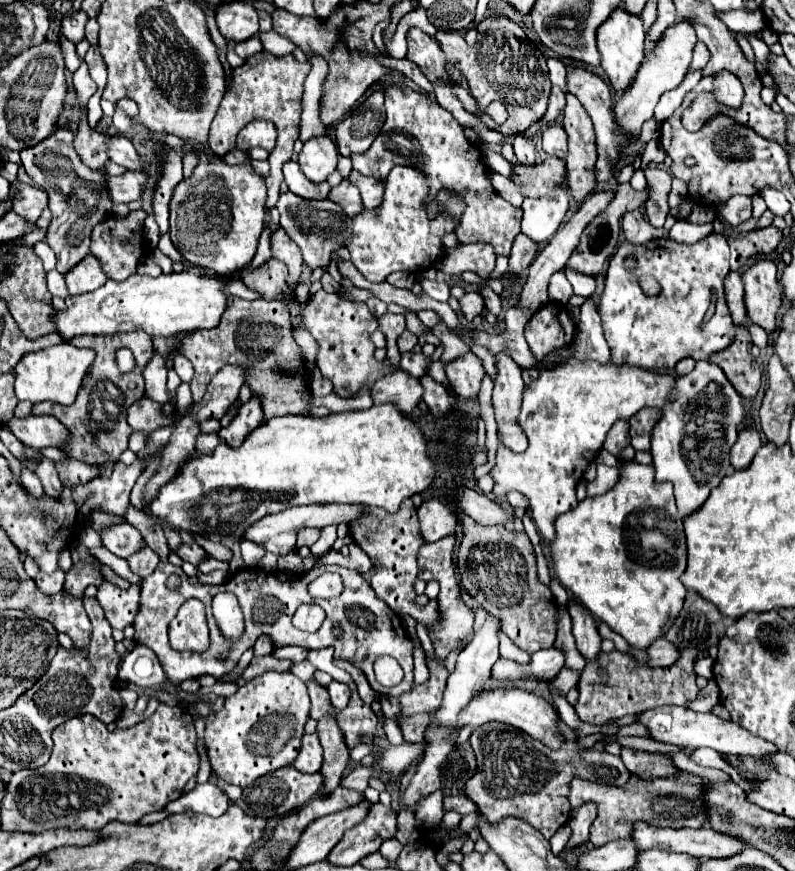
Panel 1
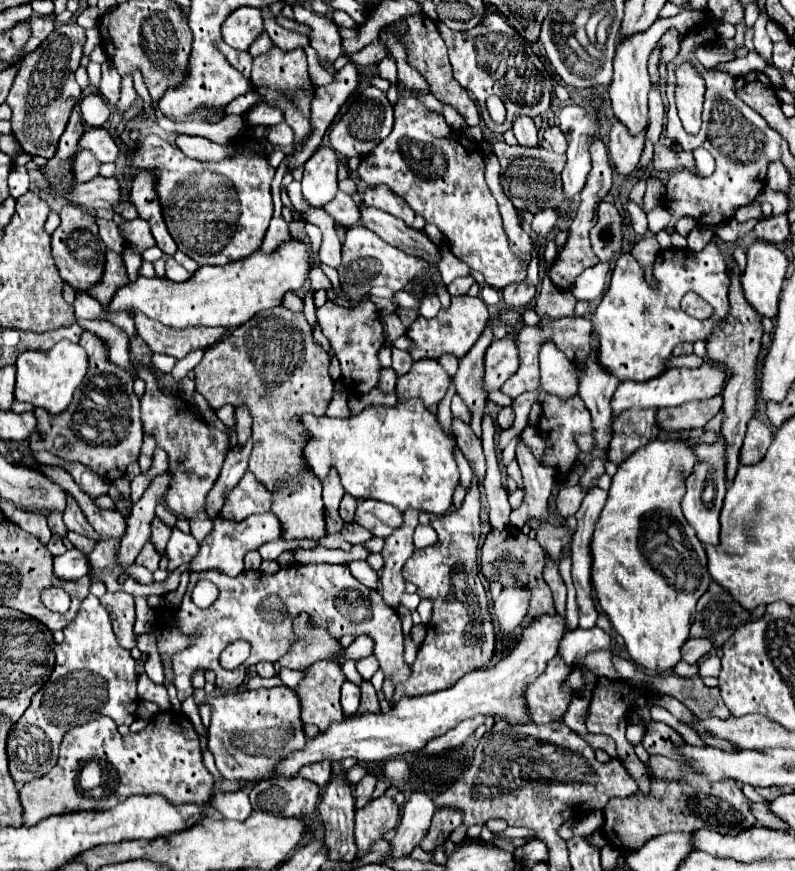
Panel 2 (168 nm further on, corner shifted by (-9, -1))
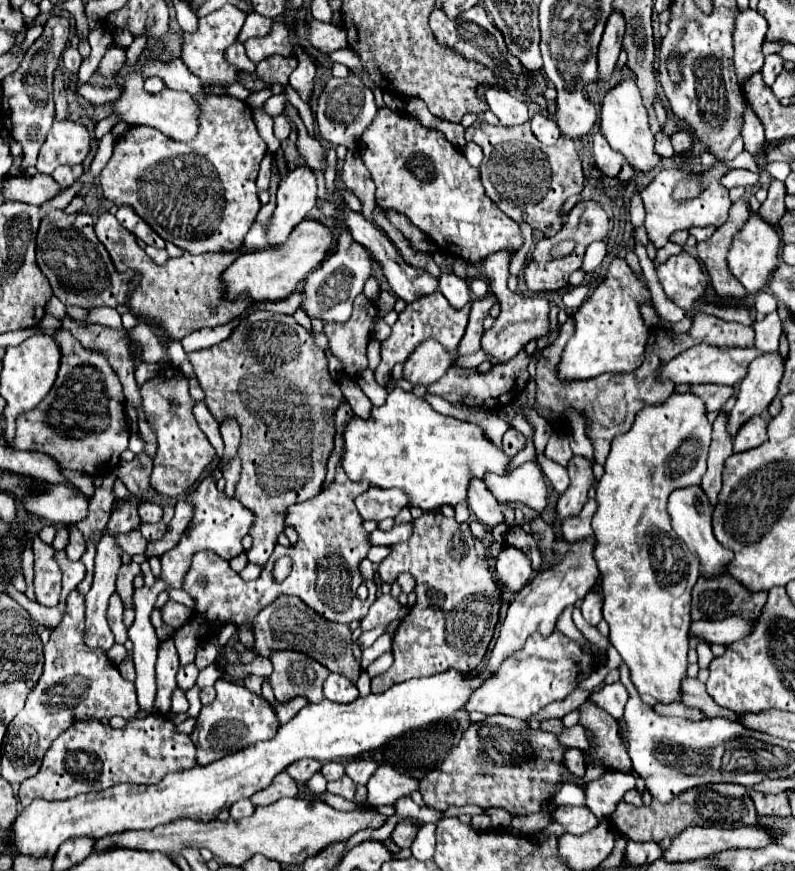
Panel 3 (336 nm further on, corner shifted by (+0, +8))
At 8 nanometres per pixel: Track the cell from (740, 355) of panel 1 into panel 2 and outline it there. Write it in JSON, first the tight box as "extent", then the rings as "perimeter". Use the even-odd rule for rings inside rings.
{"extent":[707,262,763,486],"perimeter":[[[733,262],[731,266],[731,286],[729,286],[729,314],[727,318],[713,330],[711,338],[707,338],[707,358],[709,362],[725,368],[729,372],[727,386],[723,390],[723,426],[721,426],[721,438],[725,444],[725,454],[727,454],[727,464],[725,464],[725,474],[727,474],[727,486],[731,486],[735,472],[739,468],[739,448],[745,438],[747,422],[753,418],[755,412],[755,402],[757,402],[757,380],[755,380],[755,362],[761,346],[761,336],[763,336],[763,324],[761,316],[755,314],[755,308],[745,300],[741,282],[739,282],[739,266]]]}

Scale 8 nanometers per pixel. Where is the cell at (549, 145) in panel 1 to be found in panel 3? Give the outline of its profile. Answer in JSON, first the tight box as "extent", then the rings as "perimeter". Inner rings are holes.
{"extent":[530,115,560,145],"perimeter":[[[534,115],[534,117],[530,119],[530,123],[532,123],[534,135],[536,135],[544,145],[554,145],[554,143],[558,141],[558,137],[560,137],[558,125],[556,125],[552,119],[548,119],[548,117],[544,117],[544,115]]]}

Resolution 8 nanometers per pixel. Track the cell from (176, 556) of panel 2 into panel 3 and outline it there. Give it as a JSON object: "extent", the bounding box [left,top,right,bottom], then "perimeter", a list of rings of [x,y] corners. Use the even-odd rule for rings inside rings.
{"extent":[140,521,166,541],"perimeter":[[[158,521],[158,523],[150,523],[150,525],[142,523],[142,525],[140,525],[140,533],[142,533],[148,541],[158,541],[158,539],[164,537],[164,533],[166,533],[166,525],[164,525],[162,521]]]}

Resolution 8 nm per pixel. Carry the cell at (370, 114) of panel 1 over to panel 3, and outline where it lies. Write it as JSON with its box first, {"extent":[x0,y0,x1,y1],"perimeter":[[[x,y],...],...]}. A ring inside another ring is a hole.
{"extent":[316,49,378,149],"perimeter":[[[340,49],[340,51],[330,53],[329,56],[333,62],[346,65],[354,73],[350,77],[346,77],[346,79],[332,77],[326,83],[326,87],[324,87],[324,91],[320,93],[320,99],[318,99],[316,121],[318,121],[318,127],[320,127],[320,135],[328,145],[332,145],[332,147],[344,145],[346,149],[354,149],[358,145],[362,133],[372,125],[372,121],[374,121],[374,117],[378,113],[378,105],[374,101],[372,91],[362,81],[360,57],[352,49]]]}

